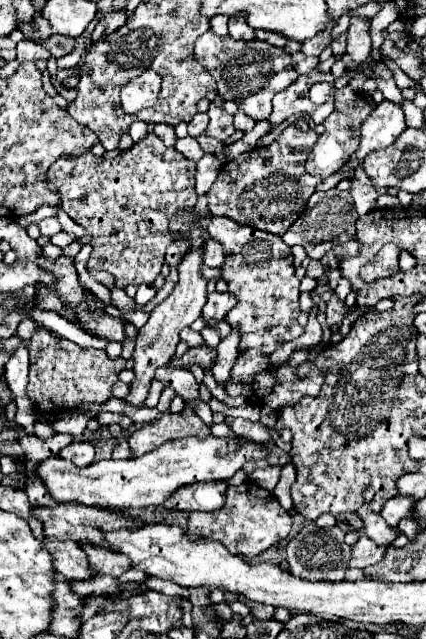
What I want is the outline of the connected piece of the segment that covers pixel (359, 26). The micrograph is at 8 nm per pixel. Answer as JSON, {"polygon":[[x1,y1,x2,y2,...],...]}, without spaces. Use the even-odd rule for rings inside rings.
{"polygon":[[350,18,346,54,352,58,356,66,362,66,372,54,372,42,370,42,368,28,370,24,366,18]]}

